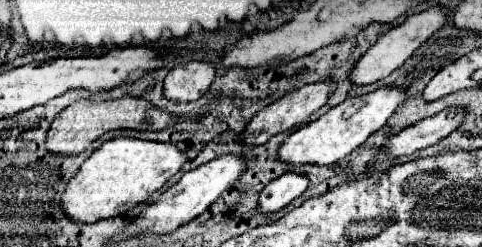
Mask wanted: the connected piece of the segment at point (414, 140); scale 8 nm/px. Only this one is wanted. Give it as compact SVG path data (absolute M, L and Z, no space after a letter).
M442 110L440 114L424 118L422 122L416 122L414 126L408 126L406 130L394 134L384 144L386 154L388 158L410 156L422 148L438 144L458 128L458 122L462 122L462 110Z

